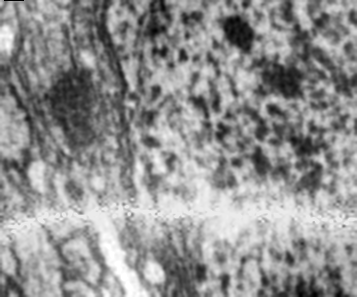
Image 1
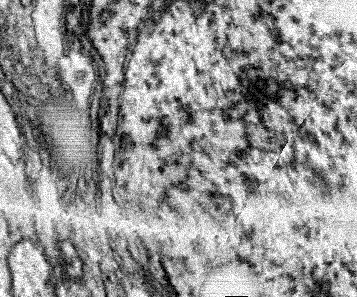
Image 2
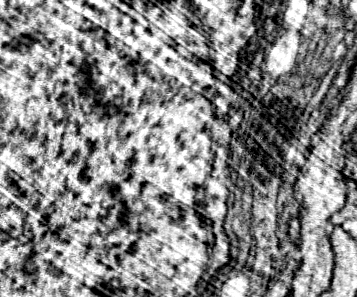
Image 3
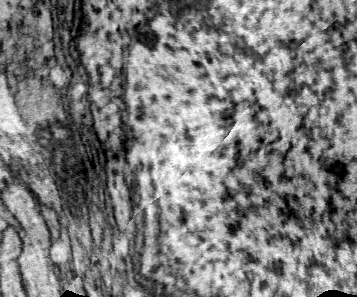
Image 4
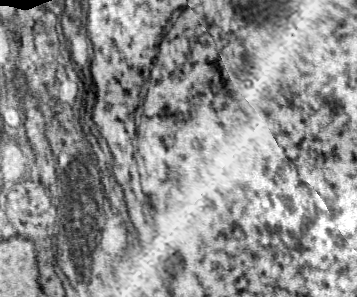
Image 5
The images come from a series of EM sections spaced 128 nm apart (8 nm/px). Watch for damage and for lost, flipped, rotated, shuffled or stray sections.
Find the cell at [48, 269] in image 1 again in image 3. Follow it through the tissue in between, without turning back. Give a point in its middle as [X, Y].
[347, 276]

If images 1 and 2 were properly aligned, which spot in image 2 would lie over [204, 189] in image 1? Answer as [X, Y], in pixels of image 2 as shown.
[179, 199]

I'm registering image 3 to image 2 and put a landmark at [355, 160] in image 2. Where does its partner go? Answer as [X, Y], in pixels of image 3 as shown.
[7, 174]

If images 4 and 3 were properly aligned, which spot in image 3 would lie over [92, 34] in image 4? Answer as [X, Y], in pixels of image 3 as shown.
[251, 30]

